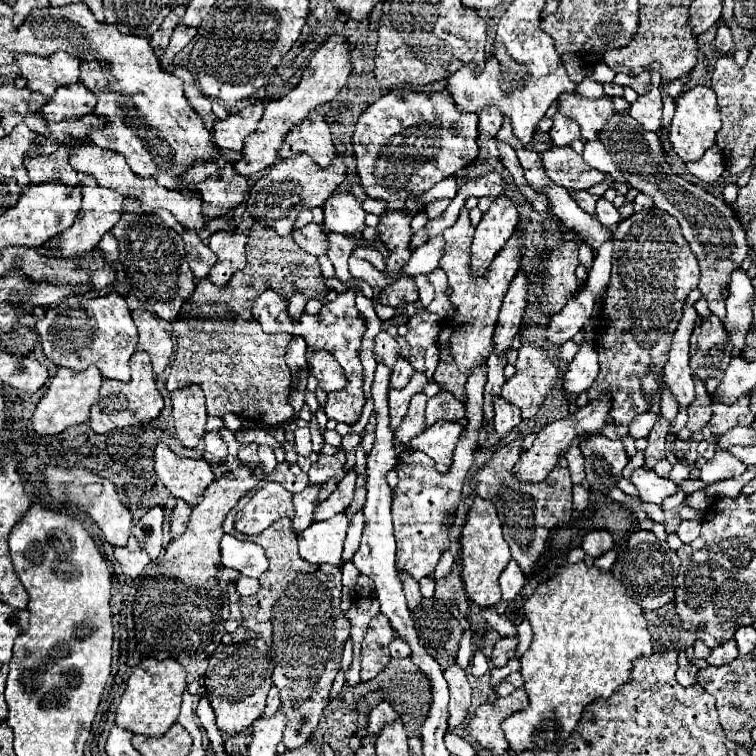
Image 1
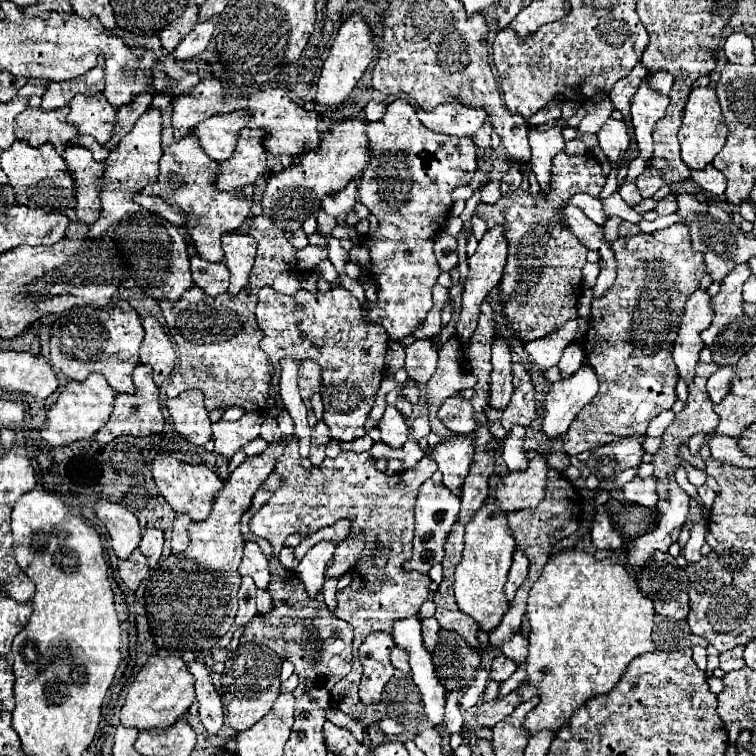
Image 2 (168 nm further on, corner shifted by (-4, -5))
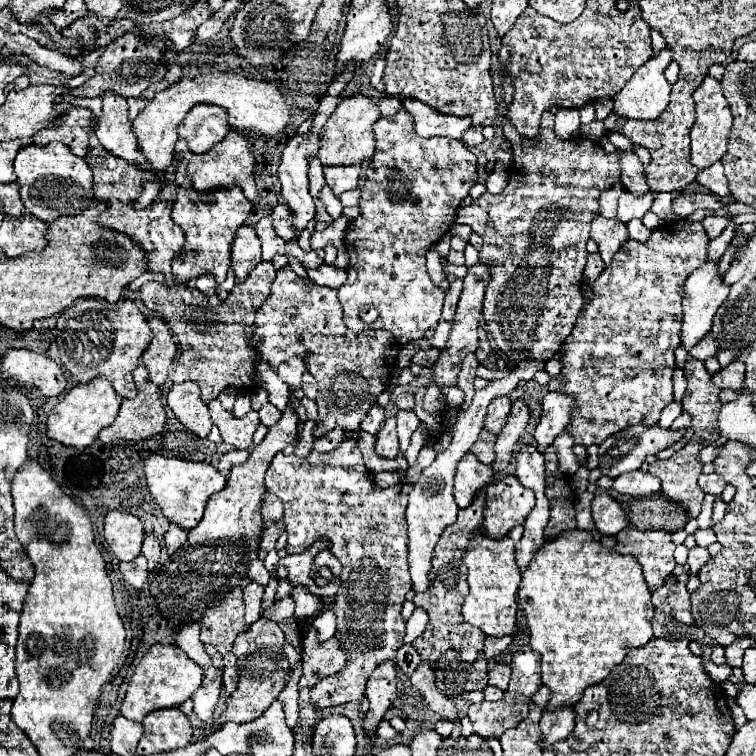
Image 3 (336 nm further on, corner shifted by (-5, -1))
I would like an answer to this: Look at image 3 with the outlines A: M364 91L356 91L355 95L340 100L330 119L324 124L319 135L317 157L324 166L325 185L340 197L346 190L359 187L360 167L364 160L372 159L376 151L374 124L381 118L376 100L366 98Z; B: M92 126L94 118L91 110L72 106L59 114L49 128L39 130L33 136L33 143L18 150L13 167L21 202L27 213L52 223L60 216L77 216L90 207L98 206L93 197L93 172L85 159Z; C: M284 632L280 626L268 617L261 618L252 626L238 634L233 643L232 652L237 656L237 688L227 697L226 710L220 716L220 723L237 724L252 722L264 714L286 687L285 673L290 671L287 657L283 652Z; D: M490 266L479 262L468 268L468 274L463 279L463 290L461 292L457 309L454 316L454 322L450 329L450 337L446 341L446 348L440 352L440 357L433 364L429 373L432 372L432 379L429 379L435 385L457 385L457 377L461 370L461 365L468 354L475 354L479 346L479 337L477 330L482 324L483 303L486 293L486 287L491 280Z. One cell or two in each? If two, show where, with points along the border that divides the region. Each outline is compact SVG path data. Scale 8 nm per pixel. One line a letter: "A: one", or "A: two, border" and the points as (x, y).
A: two, border (360, 165), (353, 163), (346, 166), (324, 167)
B: two, border (33, 143), (45, 145), (50, 141), (59, 141), (75, 155), (84, 159)
C: one
D: one

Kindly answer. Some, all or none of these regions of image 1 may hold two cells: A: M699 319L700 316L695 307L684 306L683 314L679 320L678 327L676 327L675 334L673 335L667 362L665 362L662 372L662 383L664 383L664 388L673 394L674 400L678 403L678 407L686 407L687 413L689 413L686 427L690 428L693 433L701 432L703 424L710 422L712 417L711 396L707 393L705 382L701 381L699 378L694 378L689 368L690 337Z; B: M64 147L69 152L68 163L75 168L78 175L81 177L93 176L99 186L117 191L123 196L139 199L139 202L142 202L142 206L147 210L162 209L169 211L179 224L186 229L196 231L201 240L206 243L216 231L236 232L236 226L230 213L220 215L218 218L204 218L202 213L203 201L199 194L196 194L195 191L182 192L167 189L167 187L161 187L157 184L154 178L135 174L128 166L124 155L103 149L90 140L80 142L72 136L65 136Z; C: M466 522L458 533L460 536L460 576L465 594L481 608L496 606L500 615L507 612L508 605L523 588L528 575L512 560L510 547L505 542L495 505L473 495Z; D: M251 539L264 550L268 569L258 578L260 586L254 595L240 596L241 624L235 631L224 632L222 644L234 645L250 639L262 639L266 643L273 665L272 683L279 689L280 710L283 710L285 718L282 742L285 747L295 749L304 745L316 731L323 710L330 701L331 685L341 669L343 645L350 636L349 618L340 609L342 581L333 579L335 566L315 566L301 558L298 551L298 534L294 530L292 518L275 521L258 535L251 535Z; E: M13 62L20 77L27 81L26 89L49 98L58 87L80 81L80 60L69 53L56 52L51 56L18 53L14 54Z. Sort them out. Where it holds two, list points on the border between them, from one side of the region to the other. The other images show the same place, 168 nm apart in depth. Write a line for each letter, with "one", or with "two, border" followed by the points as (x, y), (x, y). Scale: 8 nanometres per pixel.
A: two, border (694, 378), (693, 389), (695, 396), (686, 408)
B: one
C: two, border (512, 560), (504, 567), (498, 577), (497, 581), (501, 594), (496, 605)
D: one
E: one

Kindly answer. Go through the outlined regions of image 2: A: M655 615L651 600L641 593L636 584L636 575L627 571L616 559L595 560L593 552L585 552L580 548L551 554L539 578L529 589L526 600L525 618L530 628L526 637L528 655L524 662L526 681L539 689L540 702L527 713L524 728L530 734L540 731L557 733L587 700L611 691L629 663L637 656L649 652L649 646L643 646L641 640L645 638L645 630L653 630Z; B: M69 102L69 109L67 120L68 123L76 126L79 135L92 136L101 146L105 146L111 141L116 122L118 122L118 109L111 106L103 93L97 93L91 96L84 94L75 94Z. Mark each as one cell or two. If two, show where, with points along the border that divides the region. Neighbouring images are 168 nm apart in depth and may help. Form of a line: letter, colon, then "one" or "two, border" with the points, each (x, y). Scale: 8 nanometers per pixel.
A: one
B: one

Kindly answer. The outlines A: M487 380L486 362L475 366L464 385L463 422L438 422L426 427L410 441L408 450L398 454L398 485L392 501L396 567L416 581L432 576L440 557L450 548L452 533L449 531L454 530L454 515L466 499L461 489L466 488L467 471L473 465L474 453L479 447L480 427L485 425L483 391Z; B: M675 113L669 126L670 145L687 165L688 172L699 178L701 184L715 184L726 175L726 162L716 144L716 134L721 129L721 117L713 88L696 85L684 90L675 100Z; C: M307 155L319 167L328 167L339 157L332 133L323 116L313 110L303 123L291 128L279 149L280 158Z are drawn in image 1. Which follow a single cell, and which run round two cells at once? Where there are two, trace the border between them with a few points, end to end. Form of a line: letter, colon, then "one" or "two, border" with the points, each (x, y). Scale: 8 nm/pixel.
A: two, border (463, 422), (450, 465), (444, 472), (434, 467), (434, 461), (426, 453), (409, 449)
B: two, border (715, 144), (697, 160), (689, 161), (686, 164)
C: one

